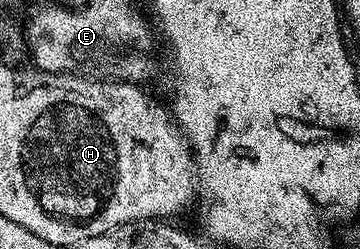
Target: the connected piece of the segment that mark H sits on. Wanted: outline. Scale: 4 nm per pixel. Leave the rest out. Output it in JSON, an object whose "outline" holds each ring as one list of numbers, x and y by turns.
{"outline":[[49,101,49,105,29,121,29,129,25,129,25,137,21,137,17,169,21,169,21,181,25,181,29,197,33,197,33,205,37,205,49,221,85,229,85,225,93,225,93,221,109,209,109,201,113,201,113,193,117,193,117,181,121,181,121,153,117,153,117,141,113,141,113,133,109,133,109,125,105,125,105,117,101,117,97,109,77,105,77,101]]}

